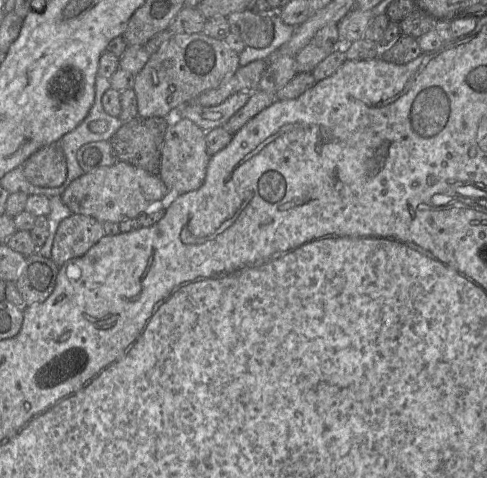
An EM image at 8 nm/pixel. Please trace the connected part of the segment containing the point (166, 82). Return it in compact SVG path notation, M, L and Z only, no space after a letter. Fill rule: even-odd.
M202 32L173 35L155 53L150 55L145 66L135 75L133 90L137 97L138 115L141 117L168 117L170 111L178 105L190 102L200 94L220 86L239 67L239 54L229 48L224 41L209 37Z

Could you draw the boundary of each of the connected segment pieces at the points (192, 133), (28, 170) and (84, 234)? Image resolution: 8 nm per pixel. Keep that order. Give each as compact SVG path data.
M175 118L165 133L159 177L172 194L196 190L204 182L210 158L206 132L187 118Z
M57 142L37 150L22 168L26 179L39 187L58 187L67 180L67 163Z
M72 214L58 226L51 258L61 266L68 260L87 253L105 235L103 223L94 217Z

